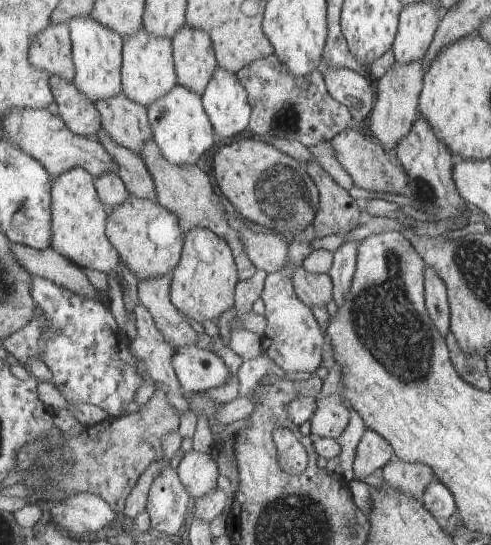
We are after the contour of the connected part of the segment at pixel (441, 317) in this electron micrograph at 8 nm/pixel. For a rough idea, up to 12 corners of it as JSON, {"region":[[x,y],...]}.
{"region":[[426,265],[425,301],[432,321],[446,338],[451,305],[446,283]]}

